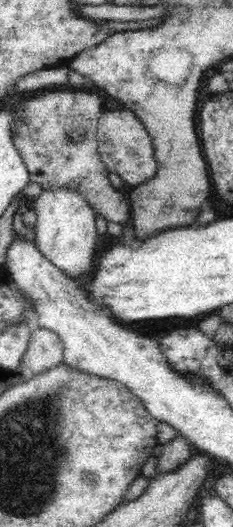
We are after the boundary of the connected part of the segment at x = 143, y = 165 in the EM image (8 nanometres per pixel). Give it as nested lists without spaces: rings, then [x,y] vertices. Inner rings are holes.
[[[130,109],[107,111],[102,114],[98,122],[97,139],[101,161],[107,170],[120,176],[123,184],[142,186],[156,174],[157,162],[153,155],[151,137],[141,120]]]

